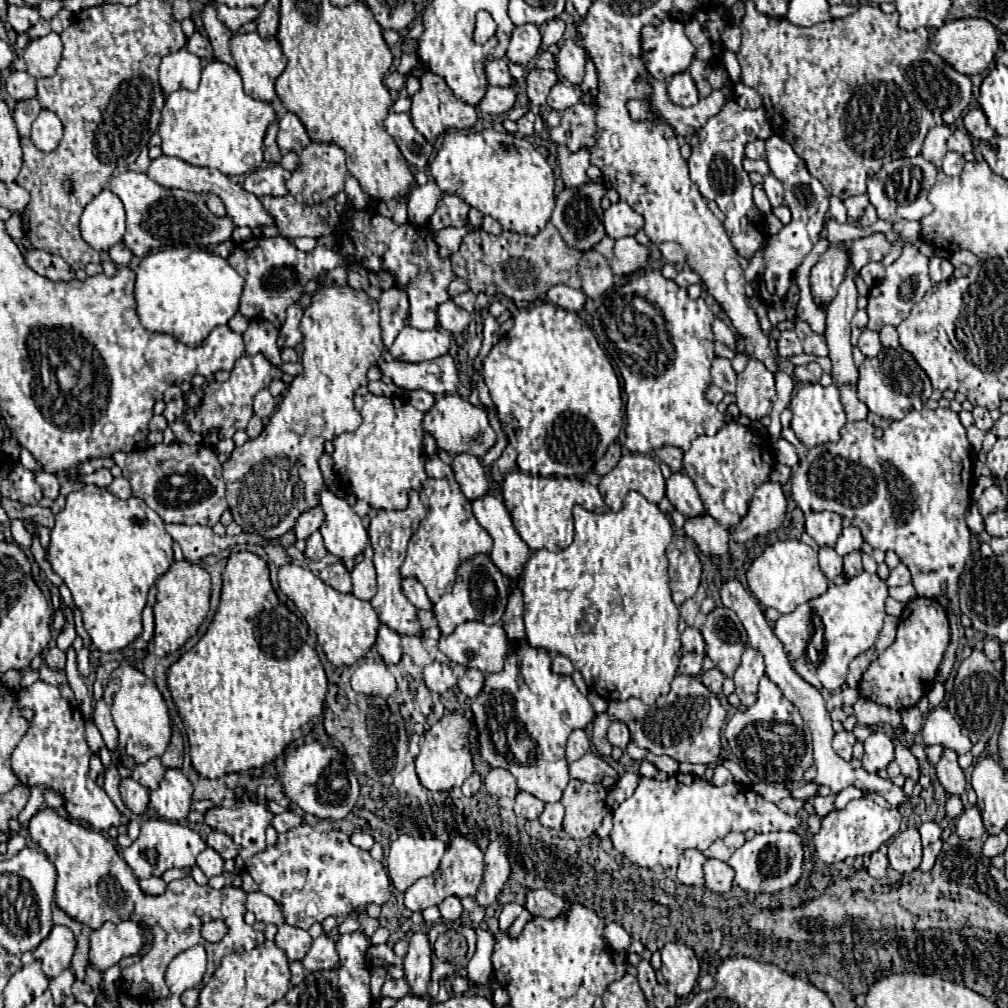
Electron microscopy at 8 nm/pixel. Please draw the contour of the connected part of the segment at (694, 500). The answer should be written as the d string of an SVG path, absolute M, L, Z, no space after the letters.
M672 472L672 476L666 480L666 498L686 518L704 514L700 494L698 494L692 478L686 472Z

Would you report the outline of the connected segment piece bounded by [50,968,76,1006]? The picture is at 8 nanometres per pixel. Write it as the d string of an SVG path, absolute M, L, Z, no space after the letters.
M66 968L60 976L56 976L56 978L50 980L50 992L52 992L52 996L54 996L56 1006L60 1006L62 1000L70 994L70 988L72 988L74 980L76 980L76 978L74 978L74 974L70 974L70 968Z

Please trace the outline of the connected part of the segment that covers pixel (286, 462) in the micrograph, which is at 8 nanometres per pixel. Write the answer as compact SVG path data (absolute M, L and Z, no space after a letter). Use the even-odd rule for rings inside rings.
M326 282L322 290L312 296L312 304L304 310L300 330L304 334L304 372L292 380L278 404L278 410L272 414L262 434L254 440L248 440L240 448L234 448L230 460L222 464L222 476L226 480L226 500L234 522L240 524L244 532L260 534L266 538L278 538L290 532L302 512L318 506L318 494L324 488L318 460L324 454L324 442L334 440L344 432L354 432L362 424L362 416L354 408L352 398L360 386L368 384L366 372L370 366L374 366L374 362L380 360L380 352L384 348L382 328L378 322L378 302L364 290L354 290L350 286L330 286L330 282ZM312 414L322 416L326 422L322 434L318 436L314 436L308 428L308 418Z

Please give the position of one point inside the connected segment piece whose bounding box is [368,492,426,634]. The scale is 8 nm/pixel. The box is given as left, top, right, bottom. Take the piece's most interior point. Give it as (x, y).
(389, 532)

